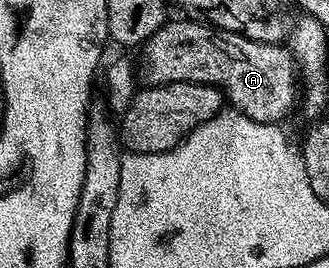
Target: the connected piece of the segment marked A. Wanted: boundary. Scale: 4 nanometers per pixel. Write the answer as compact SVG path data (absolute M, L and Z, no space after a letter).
M168 21L142 47L141 70L147 73L148 83L196 82L217 86L234 109L258 122L282 123L294 106L296 109L301 78L286 45L270 46L228 30L217 30L205 22L182 21Z

